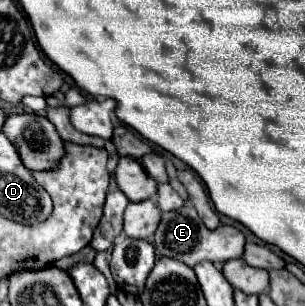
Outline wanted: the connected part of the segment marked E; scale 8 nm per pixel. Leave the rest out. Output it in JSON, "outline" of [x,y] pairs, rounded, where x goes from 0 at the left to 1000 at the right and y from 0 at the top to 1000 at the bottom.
{"outline":[[[603,667],[590,686],[564,686],[564,693],[531,699],[525,739],[505,765],[505,797],[531,837],[590,850],[616,869],[643,869],[669,850],[715,863],[715,856],[748,856],[761,843],[793,843],[807,778],[767,739],[715,739],[708,752],[682,752],[669,739],[669,725],[649,712],[643,686],[623,667]]]}

